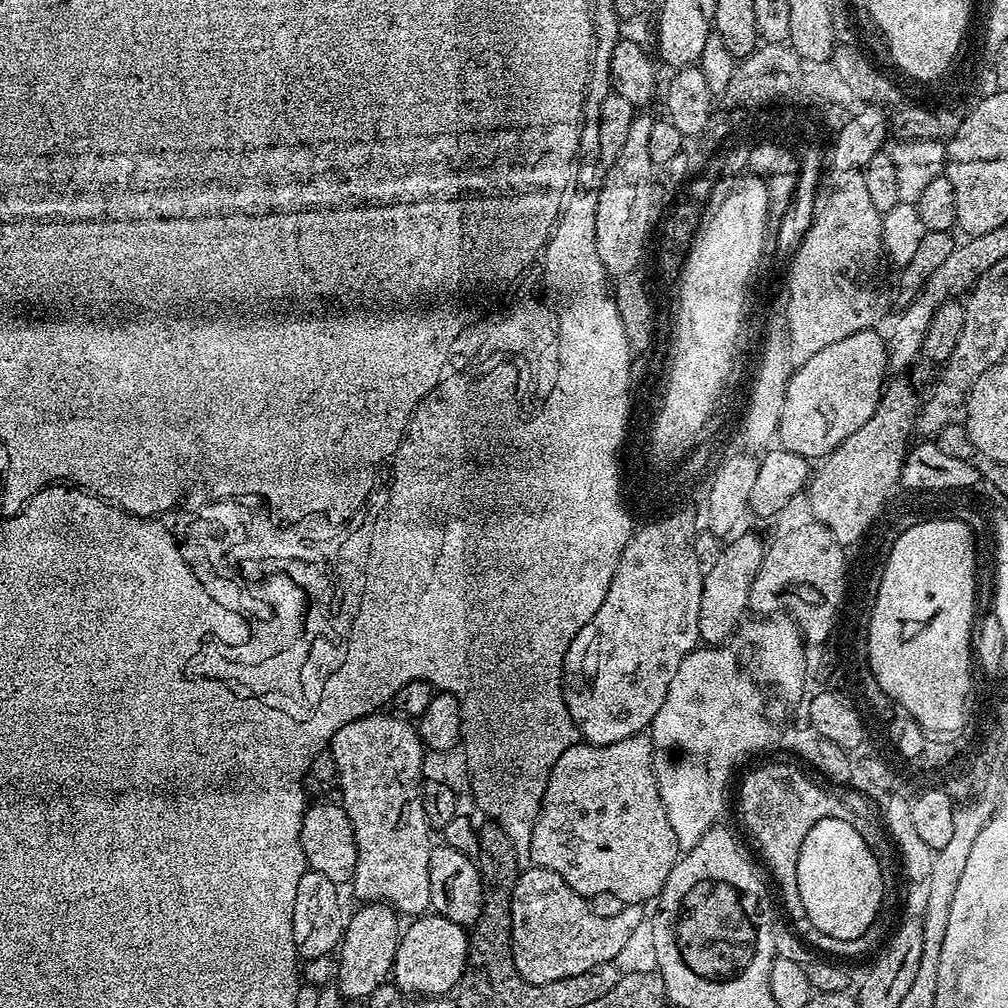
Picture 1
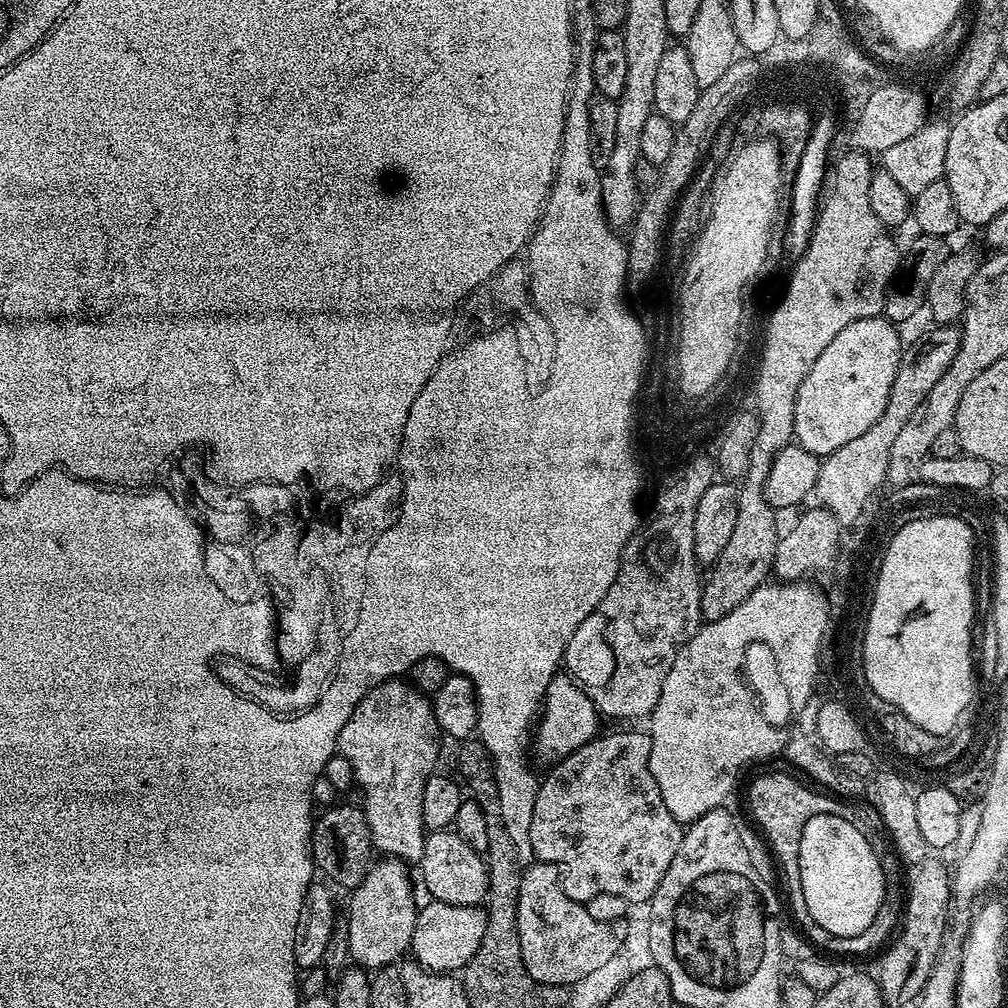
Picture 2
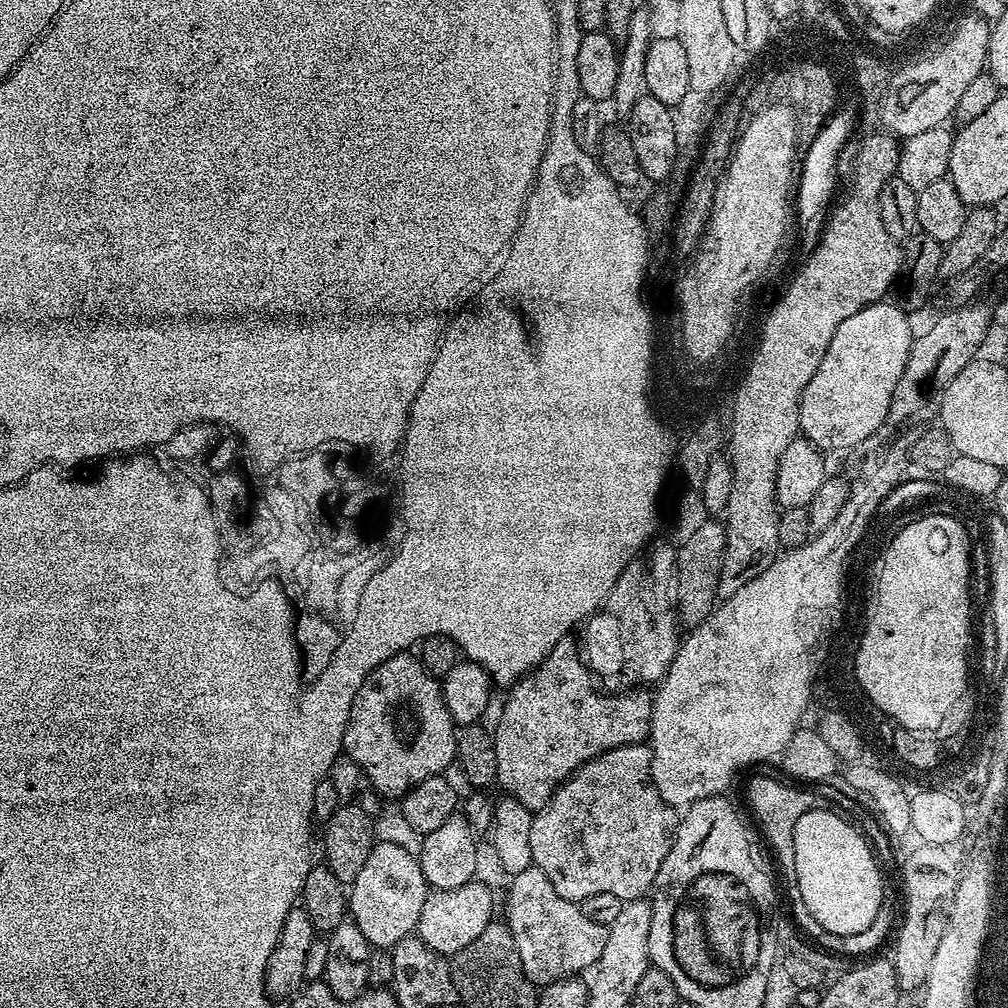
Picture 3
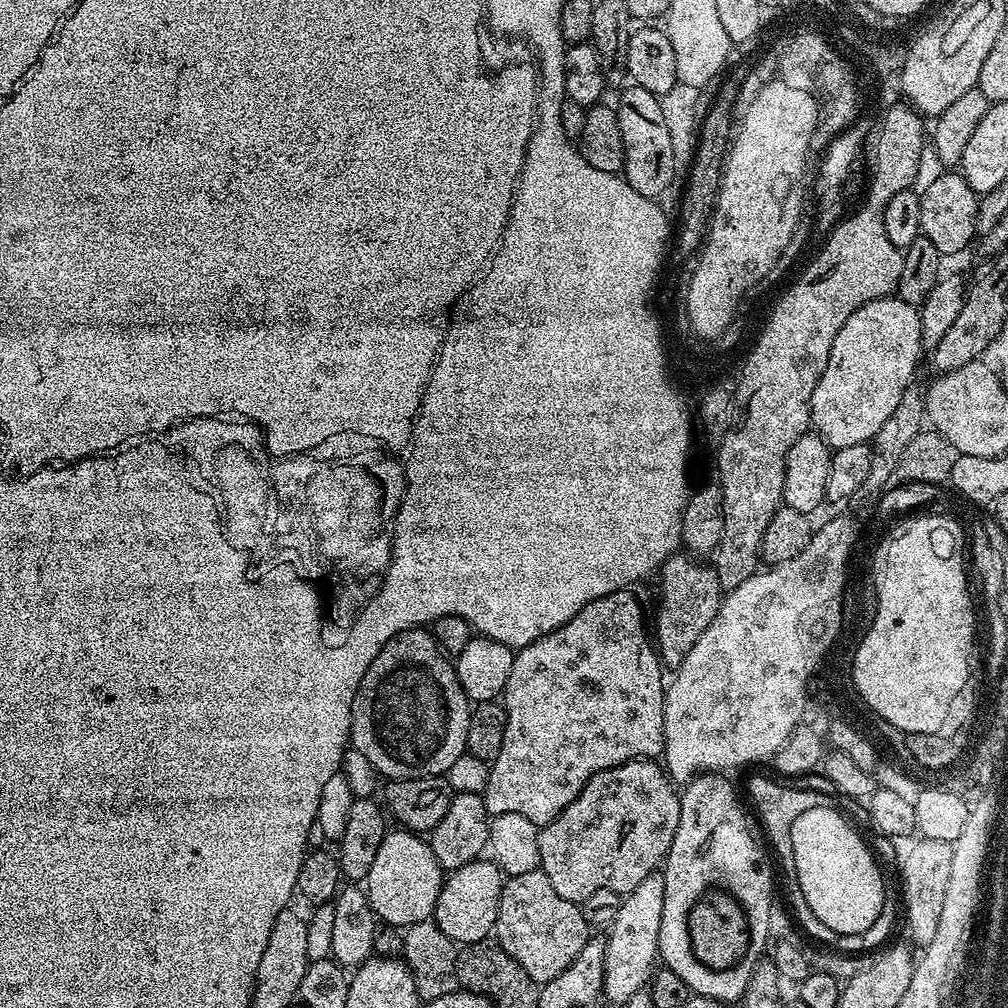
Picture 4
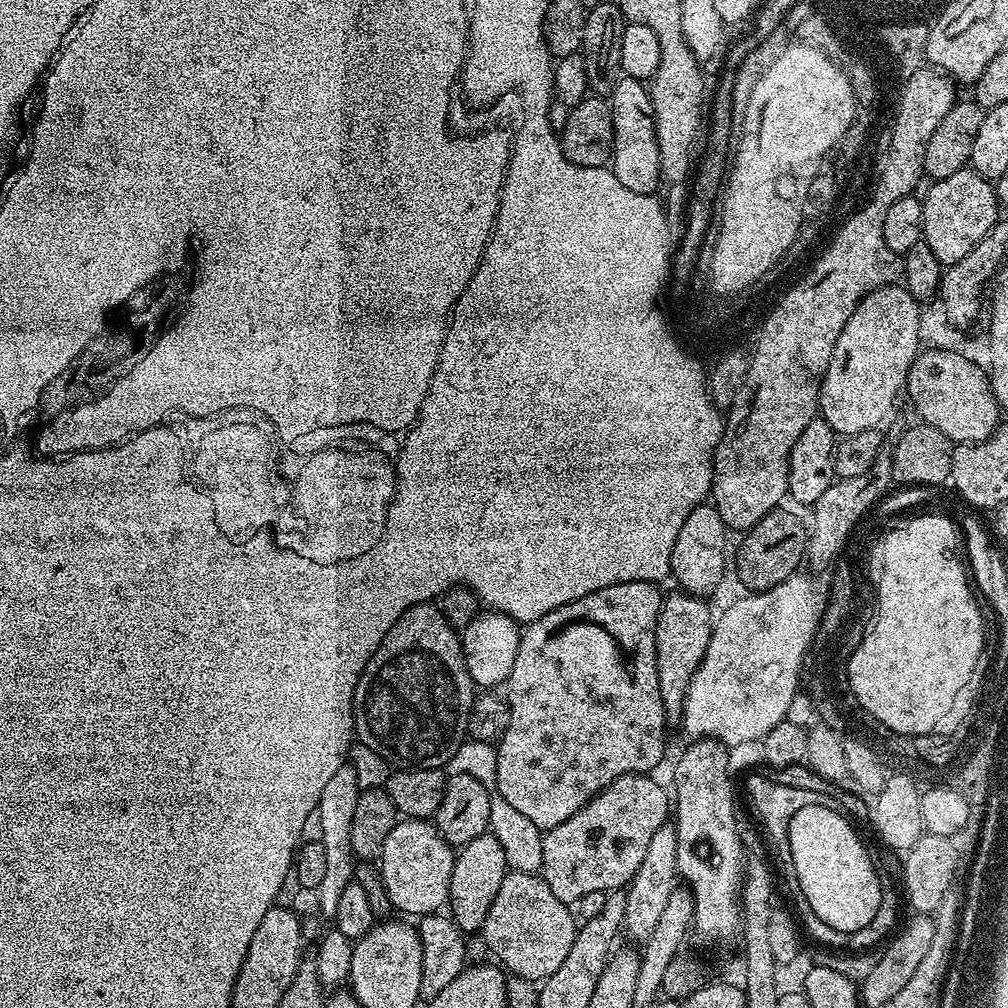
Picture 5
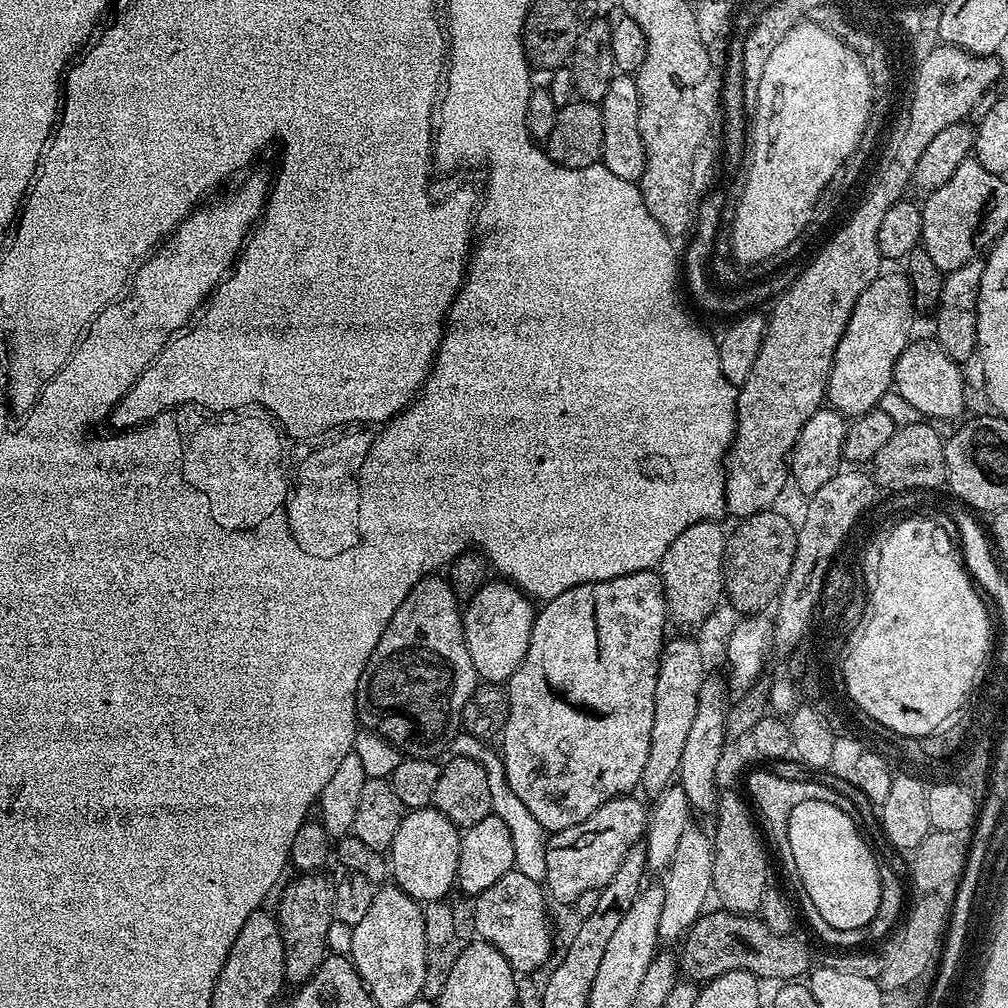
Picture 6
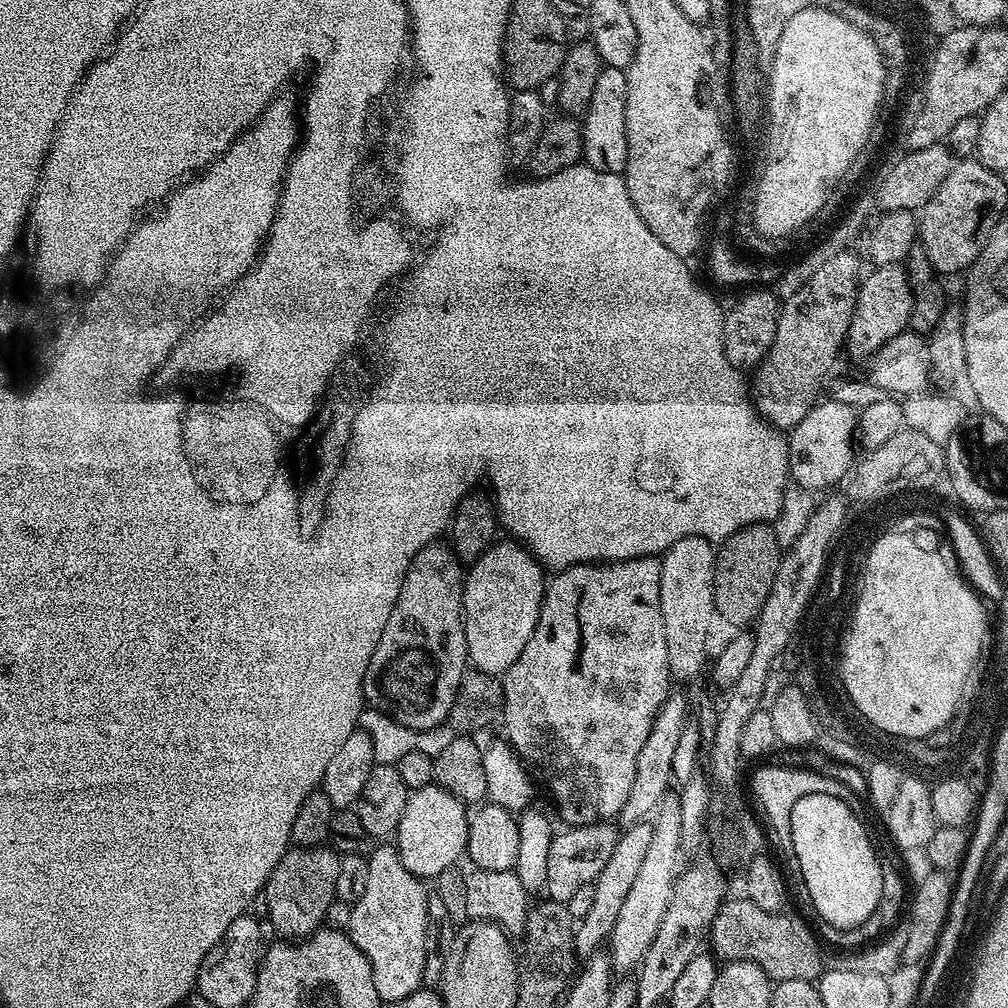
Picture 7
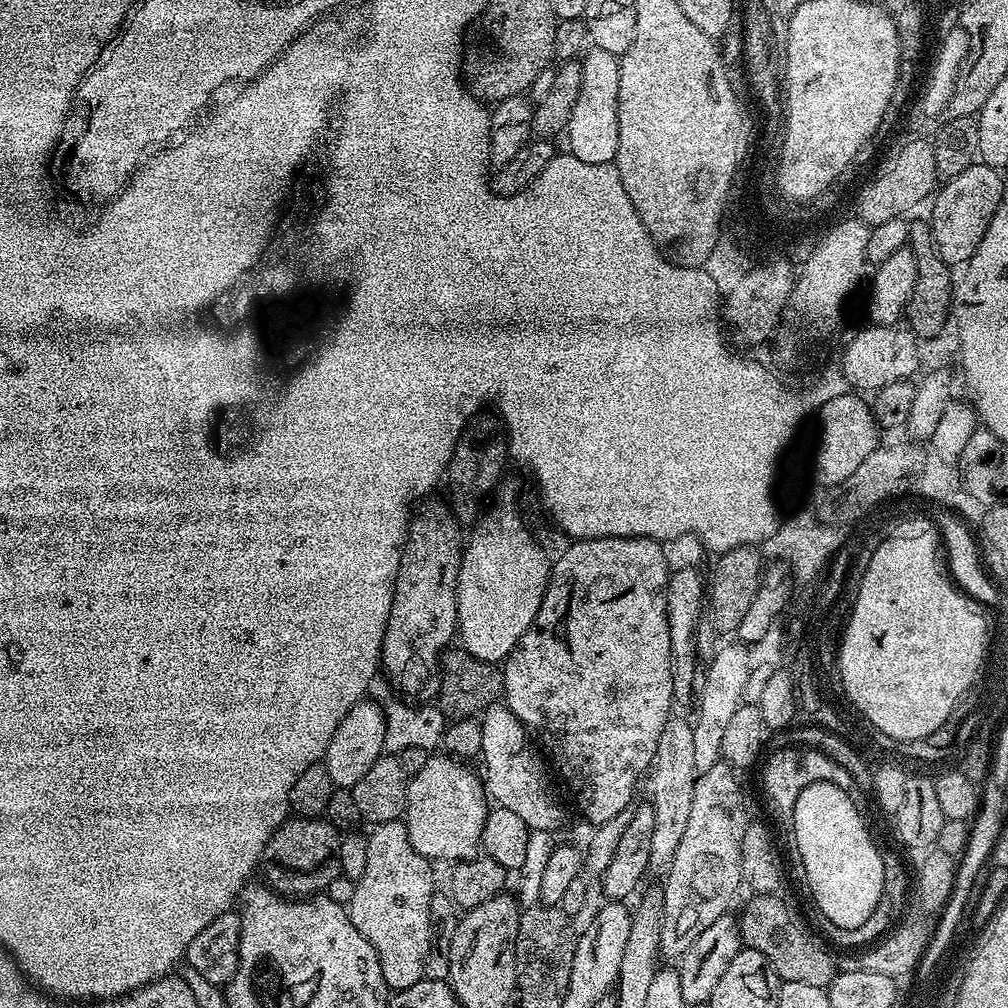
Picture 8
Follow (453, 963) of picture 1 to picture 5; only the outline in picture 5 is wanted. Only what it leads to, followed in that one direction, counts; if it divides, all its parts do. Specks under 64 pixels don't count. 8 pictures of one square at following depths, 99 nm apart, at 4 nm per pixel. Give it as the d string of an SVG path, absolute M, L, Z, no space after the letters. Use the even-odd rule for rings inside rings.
M491 831L474 838L474 842L459 845L454 870L450 874L448 904L450 915L461 932L479 933L483 929L486 914L490 914L490 904L494 902L494 894L498 894L498 886L502 886L502 878L508 871L510 869L506 862L506 853L502 850L502 842Z

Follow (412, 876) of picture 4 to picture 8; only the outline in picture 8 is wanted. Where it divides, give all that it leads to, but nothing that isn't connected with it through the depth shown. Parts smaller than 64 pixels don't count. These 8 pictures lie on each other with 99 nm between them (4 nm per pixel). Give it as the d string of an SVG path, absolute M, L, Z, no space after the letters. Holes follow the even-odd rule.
M430 754L426 762L407 777L402 823L410 850L433 865L443 866L453 860L468 859L483 845L490 801L479 763L450 754L436 755Z

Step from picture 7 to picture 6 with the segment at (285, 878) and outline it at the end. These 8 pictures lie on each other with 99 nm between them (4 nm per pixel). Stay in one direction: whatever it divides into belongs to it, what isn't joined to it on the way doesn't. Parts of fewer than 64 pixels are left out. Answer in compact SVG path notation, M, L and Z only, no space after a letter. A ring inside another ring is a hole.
M300 874L293 884L283 885L278 923L284 940L284 978L289 985L299 986L309 980L326 958L328 931L336 911L336 889L324 874Z

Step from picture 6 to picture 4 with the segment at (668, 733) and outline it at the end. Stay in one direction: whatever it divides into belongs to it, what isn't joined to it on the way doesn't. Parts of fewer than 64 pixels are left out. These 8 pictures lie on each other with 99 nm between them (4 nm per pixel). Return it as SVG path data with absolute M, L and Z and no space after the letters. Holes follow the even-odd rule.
M673 553L658 574L662 582L656 628L654 624L654 642L661 661L670 668L679 667L686 655L690 654L714 620L724 597L724 589L718 582L715 569L694 560L697 559L687 553Z

